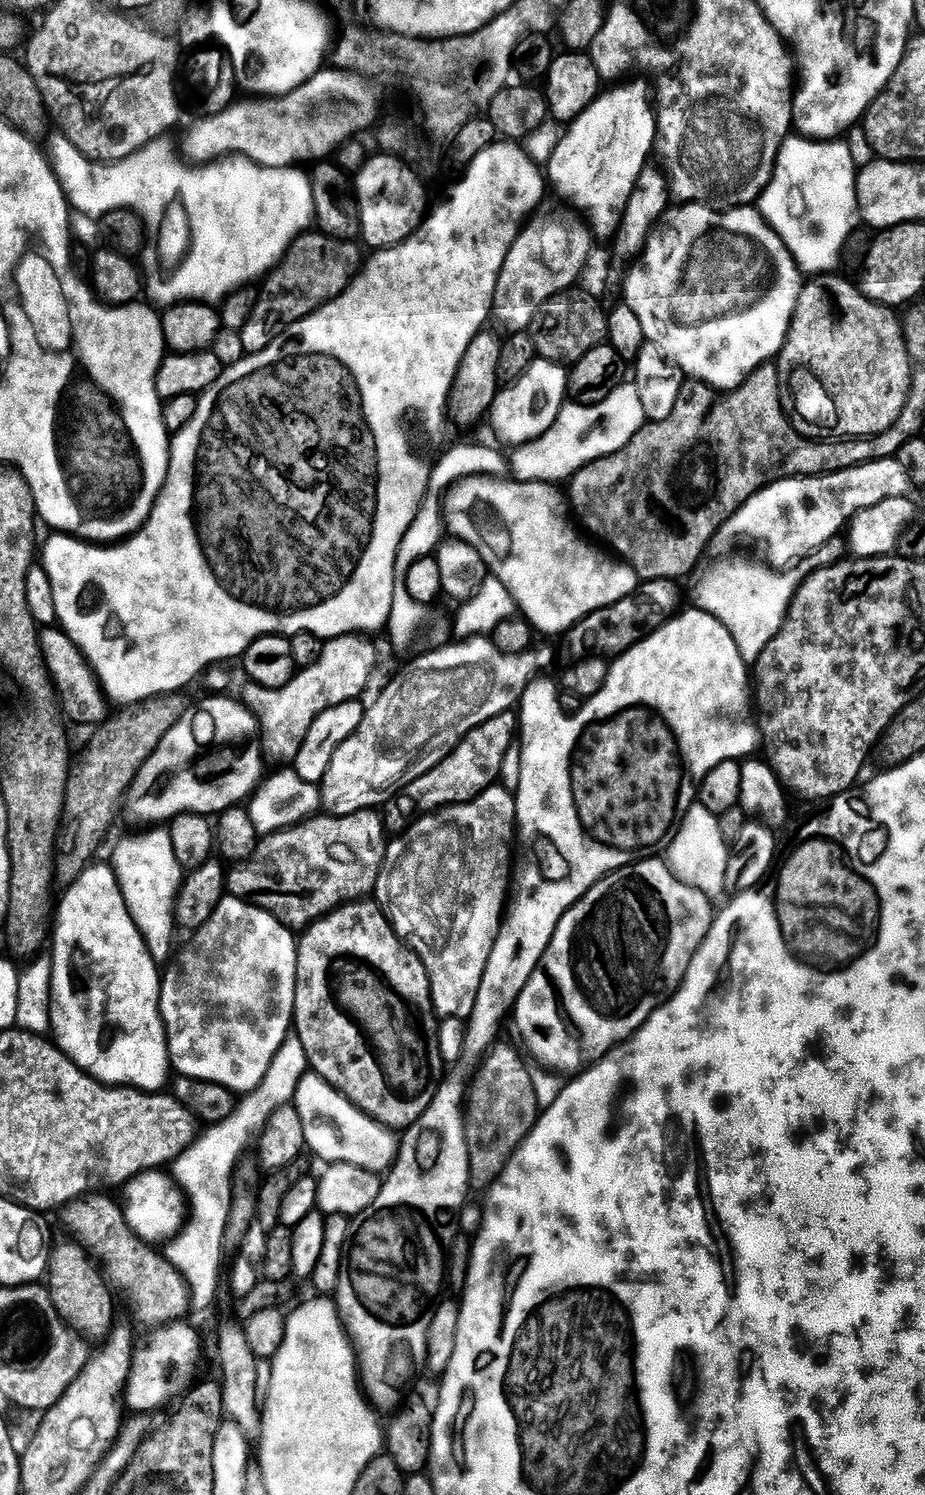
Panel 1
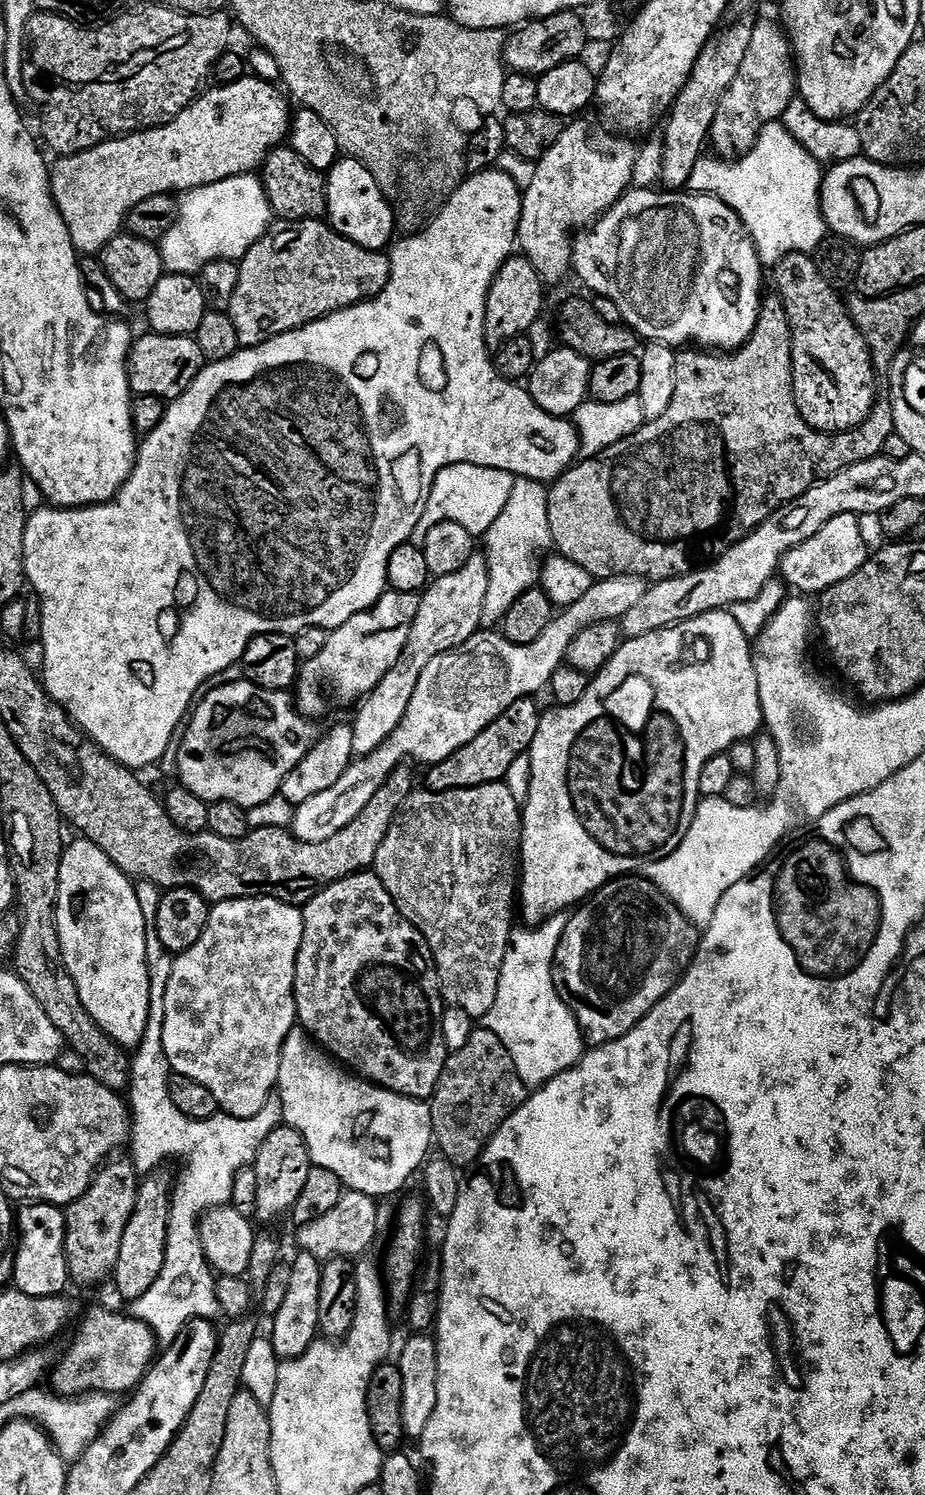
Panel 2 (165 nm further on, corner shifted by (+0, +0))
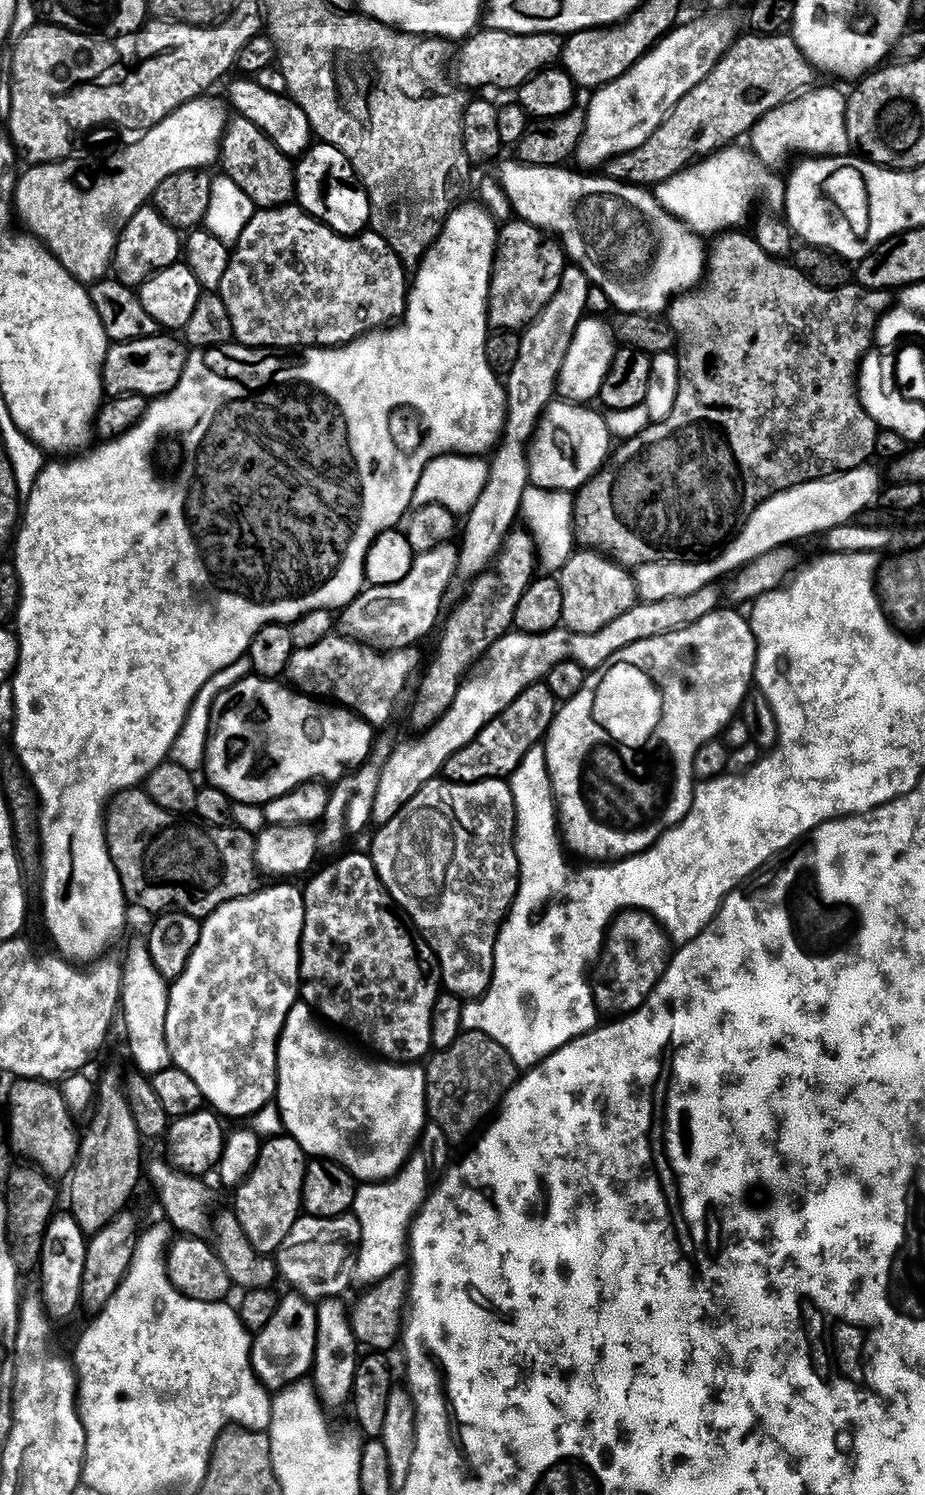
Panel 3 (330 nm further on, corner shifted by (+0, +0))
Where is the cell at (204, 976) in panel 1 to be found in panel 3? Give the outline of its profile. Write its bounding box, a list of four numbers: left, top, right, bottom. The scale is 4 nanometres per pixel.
[165,882,304,1117]

